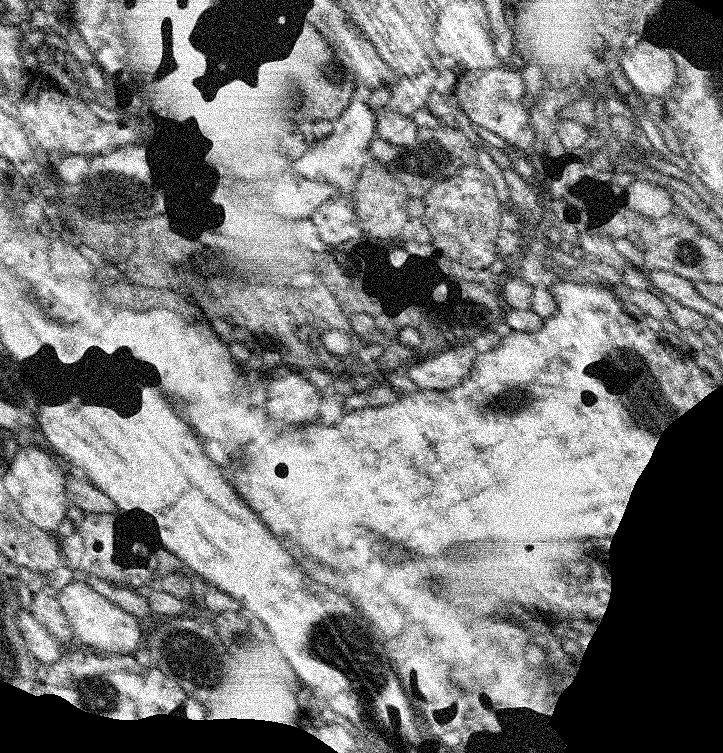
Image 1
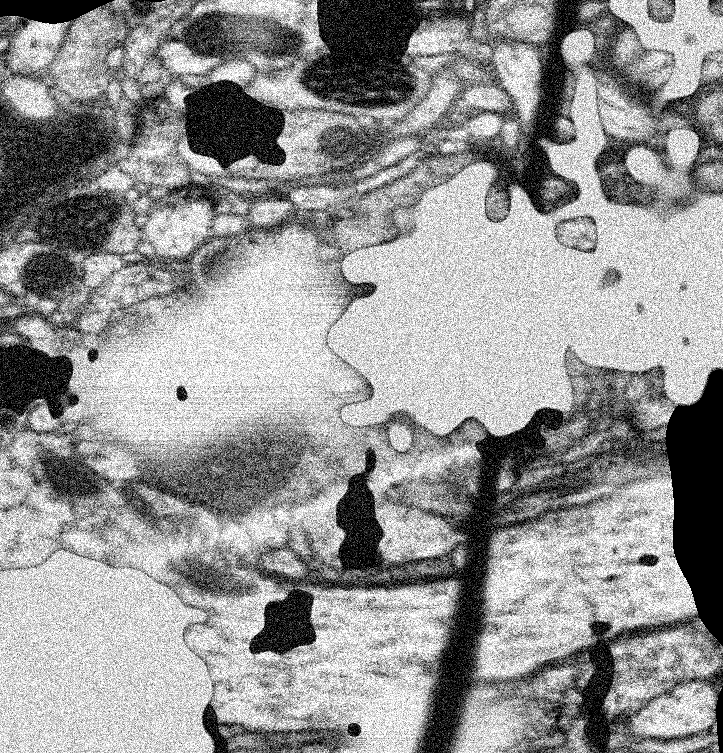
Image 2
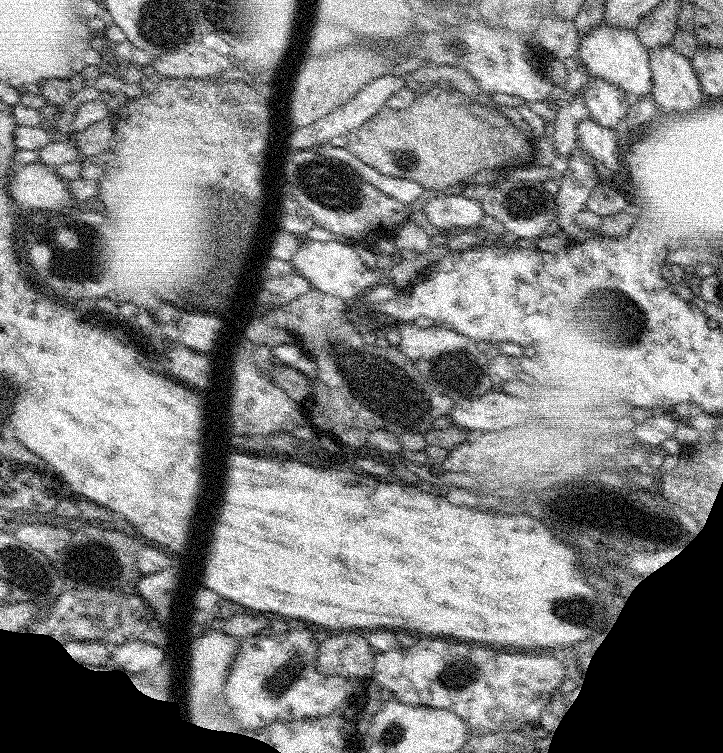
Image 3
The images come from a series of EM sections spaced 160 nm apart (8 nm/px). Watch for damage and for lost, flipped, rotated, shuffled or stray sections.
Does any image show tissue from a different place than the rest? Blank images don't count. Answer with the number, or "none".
none

